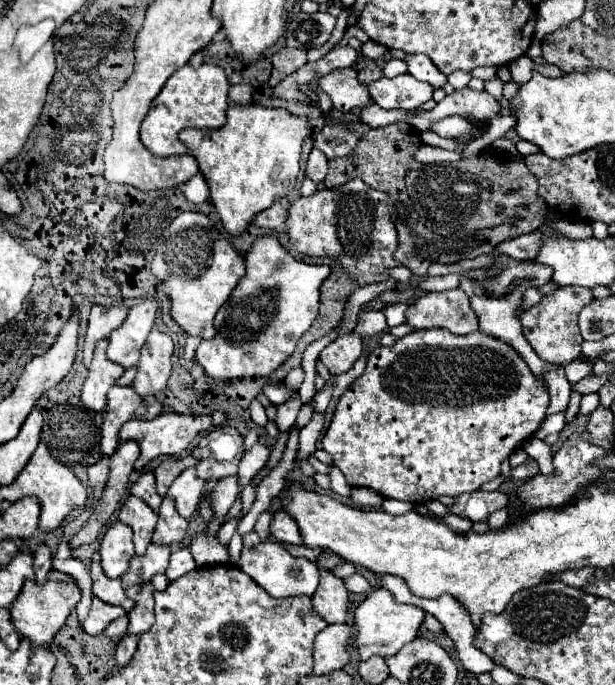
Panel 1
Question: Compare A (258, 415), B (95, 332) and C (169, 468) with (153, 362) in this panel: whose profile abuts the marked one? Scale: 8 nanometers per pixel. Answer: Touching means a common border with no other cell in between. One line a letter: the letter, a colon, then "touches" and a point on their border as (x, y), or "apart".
A: apart
B: apart
C: apart

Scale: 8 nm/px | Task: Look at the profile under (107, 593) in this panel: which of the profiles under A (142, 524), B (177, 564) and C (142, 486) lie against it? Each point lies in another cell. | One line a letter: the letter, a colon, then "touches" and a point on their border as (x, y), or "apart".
A: apart
B: apart
C: apart

